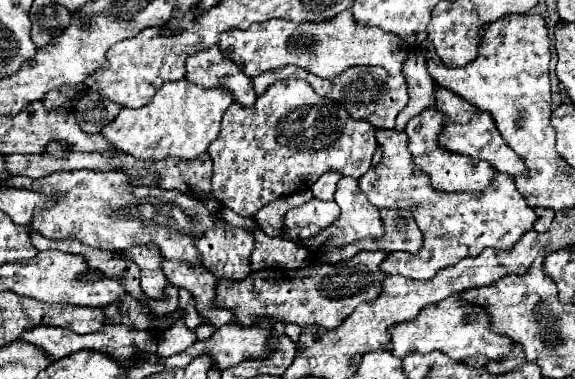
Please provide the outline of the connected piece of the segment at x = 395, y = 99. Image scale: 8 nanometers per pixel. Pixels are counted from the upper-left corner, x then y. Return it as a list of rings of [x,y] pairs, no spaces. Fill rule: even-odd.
[[[281,67],[275,71],[265,71],[263,75],[253,79],[255,91],[261,95],[265,93],[273,83],[277,81],[285,81],[287,77],[297,77],[297,79],[305,79],[313,91],[321,97],[327,97],[331,101],[337,101],[341,107],[347,109],[347,113],[353,119],[359,121],[369,121],[373,127],[377,129],[393,129],[395,127],[395,117],[397,113],[407,105],[409,95],[407,95],[407,85],[405,85],[405,77],[403,75],[387,75],[387,71],[383,71],[383,67],[349,67],[347,71],[343,71],[341,75],[337,75],[335,79],[319,79],[317,75],[311,75],[307,71],[303,71],[301,67]]]

